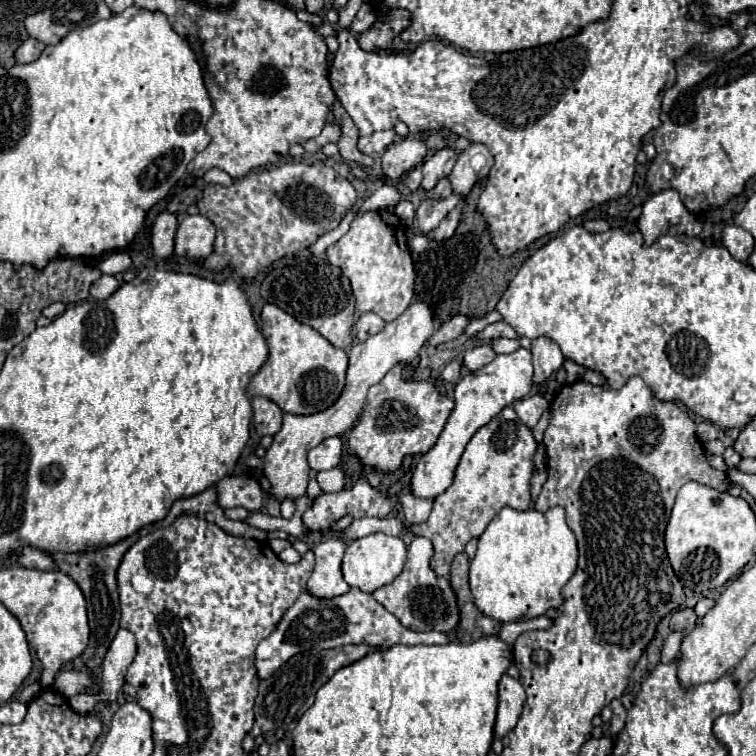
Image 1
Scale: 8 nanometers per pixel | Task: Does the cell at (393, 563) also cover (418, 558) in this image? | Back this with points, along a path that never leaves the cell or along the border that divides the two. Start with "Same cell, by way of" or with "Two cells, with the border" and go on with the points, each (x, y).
Two cells, with the border (373, 594), (377, 589), (390, 585), (395, 580), (395, 577), (401, 574), (407, 562), (407, 543)

